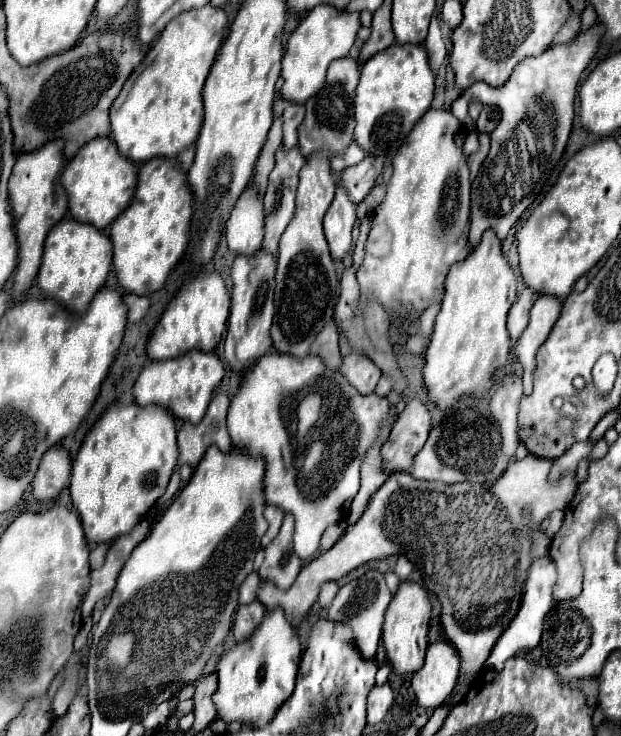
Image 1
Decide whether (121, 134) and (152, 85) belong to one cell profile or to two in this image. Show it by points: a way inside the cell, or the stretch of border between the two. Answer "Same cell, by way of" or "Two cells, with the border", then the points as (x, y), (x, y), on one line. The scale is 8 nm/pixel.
Same cell, by way of (120, 129)

